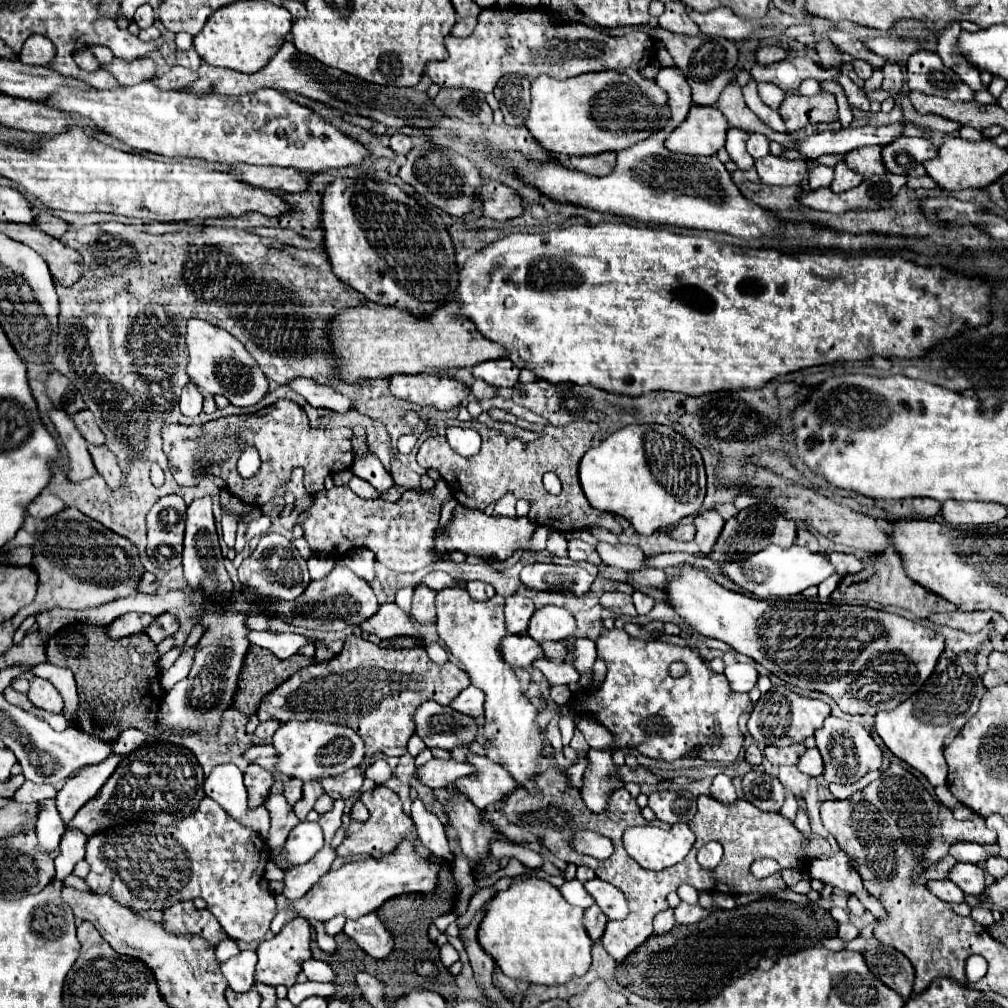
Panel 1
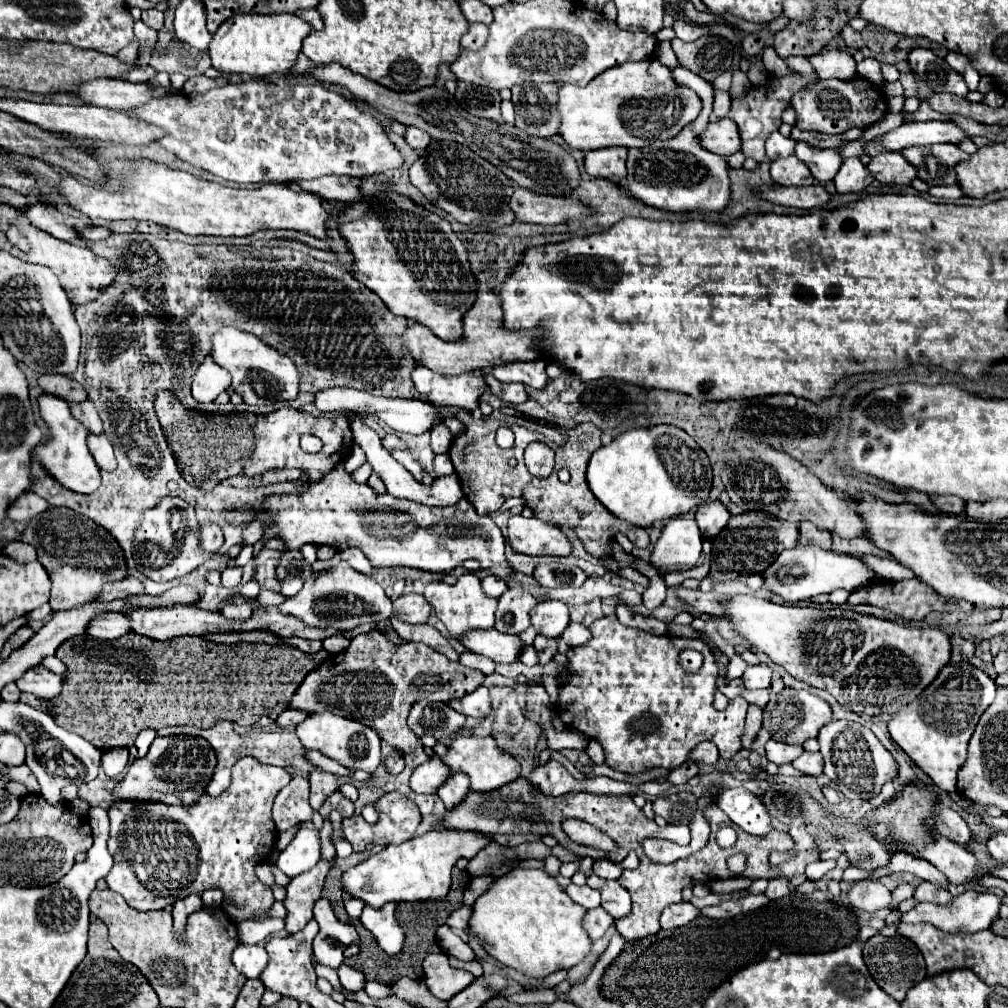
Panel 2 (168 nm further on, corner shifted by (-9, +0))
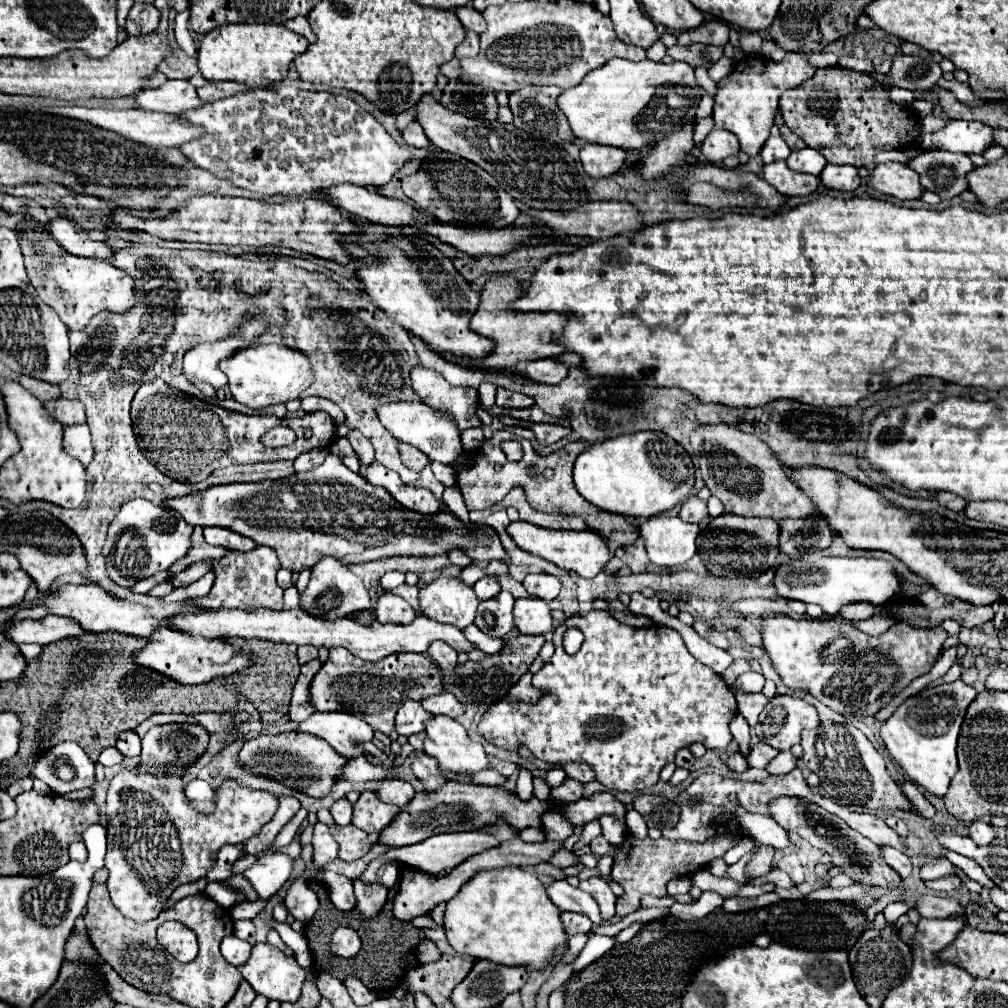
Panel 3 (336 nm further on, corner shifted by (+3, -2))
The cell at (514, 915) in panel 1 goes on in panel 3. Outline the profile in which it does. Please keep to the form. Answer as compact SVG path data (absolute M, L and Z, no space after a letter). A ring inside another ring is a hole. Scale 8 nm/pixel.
M518 866L484 870L472 876L460 892L446 902L444 930L450 946L474 958L486 958L506 966L544 968L556 946L568 938L560 922L560 910L544 894L538 876Z

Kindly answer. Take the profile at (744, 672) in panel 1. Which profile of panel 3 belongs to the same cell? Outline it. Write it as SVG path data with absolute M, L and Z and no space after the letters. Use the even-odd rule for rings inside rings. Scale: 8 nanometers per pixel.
M746 672L742 676L738 676L738 680L734 682L736 690L738 692L744 692L744 694L754 694L754 692L762 692L762 686L764 686L764 676L758 674L758 672Z

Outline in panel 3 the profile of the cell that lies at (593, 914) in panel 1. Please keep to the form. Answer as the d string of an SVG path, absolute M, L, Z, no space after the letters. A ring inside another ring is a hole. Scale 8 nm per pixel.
M562 912L562 914L560 914L560 920L562 920L562 924L564 924L564 932L566 932L566 936L574 936L574 934L578 934L578 932L590 934L592 922L590 922L590 918L584 916L584 914Z

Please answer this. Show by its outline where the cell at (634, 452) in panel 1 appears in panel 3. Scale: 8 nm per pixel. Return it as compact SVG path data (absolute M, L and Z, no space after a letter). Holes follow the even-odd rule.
M636 432L586 446L574 464L576 490L594 506L622 516L650 518L682 504L694 486L694 466L686 450L662 432Z

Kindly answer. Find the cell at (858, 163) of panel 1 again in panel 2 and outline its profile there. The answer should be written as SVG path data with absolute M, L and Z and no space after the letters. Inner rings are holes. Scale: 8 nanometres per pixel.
M882 152L874 156L866 168L878 182L886 184L910 184L910 180L916 178L916 170L900 152Z

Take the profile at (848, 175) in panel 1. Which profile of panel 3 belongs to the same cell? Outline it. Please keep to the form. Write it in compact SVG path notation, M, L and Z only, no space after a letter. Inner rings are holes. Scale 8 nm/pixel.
M826 164L826 168L820 174L820 180L826 188L850 192L860 186L858 168L854 166L840 166L840 164Z

